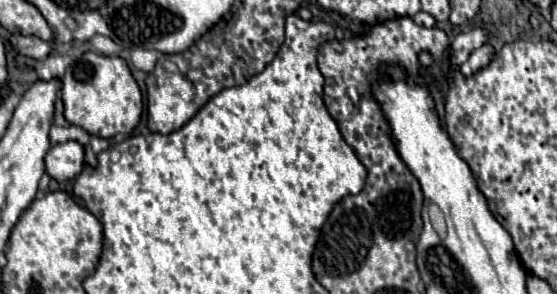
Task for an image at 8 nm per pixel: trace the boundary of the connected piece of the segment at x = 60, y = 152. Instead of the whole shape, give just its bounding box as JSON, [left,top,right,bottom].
[46,140,84,182]

